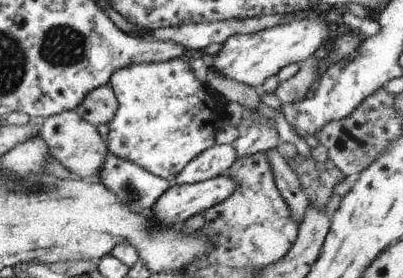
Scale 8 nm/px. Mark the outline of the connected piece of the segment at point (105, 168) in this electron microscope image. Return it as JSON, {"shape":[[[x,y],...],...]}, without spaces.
{"shape":[[[108,151],[104,154],[97,176],[99,182],[134,214],[150,211],[156,198],[171,184]]]}

